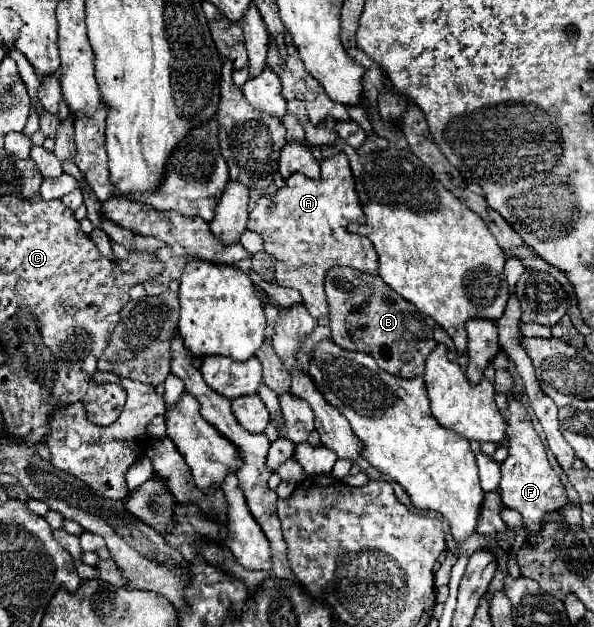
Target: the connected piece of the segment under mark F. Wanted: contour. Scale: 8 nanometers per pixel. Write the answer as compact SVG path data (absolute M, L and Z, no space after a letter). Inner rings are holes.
M511 394L507 408L503 410L503 418L507 420L507 440L509 440L509 456L501 464L501 484L499 494L507 508L517 510L523 516L525 526L535 534L541 530L541 518L545 512L557 512L567 504L565 488L551 468L545 446L541 444L539 434L535 432L527 408Z

